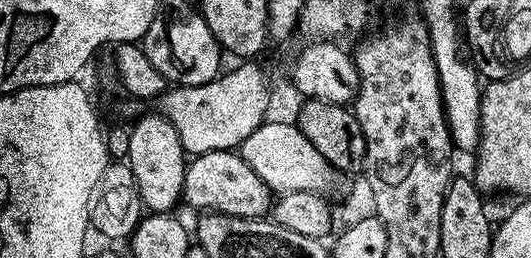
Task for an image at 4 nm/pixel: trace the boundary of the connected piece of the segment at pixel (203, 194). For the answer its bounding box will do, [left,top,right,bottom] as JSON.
[183,151,274,219]

